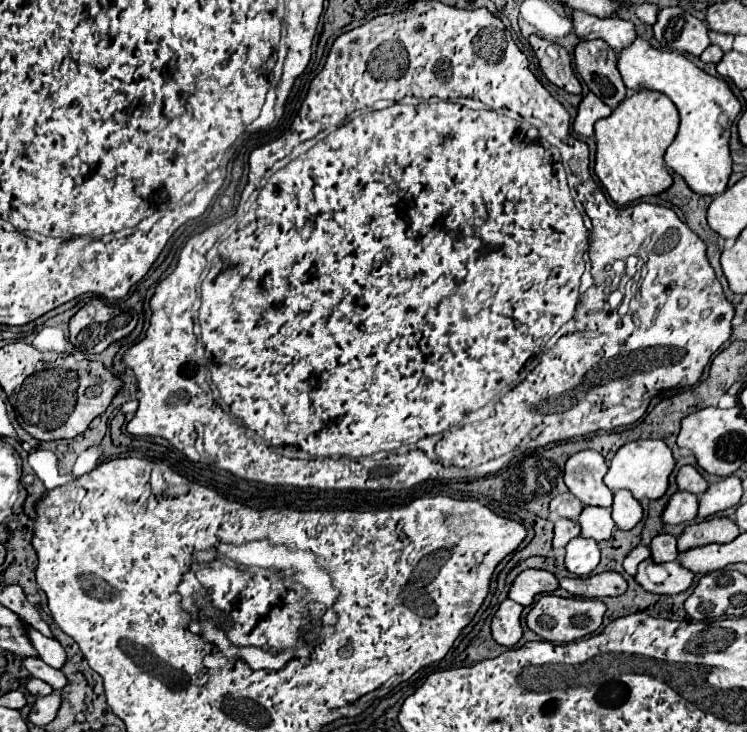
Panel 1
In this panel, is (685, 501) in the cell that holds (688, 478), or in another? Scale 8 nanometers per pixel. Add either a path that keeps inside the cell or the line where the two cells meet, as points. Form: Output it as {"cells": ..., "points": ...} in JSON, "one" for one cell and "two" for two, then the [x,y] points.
{"cells":"two","points":[[679,491],[691,492],[691,494],[696,494],[699,497]]}

